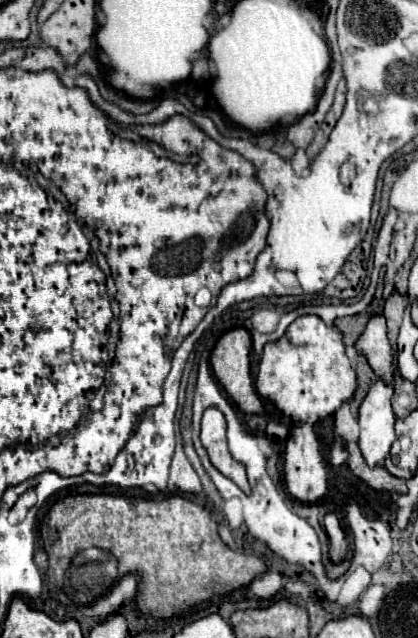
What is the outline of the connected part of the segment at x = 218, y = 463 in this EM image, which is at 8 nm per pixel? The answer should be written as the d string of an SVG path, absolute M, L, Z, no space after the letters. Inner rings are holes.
M214 407L206 409L206 413L202 417L200 439L202 439L204 449L210 455L212 465L224 477L232 479L244 493L250 493L250 485L248 485L248 479L246 479L244 465L234 461L230 451L228 451L228 445L226 445L226 419L218 409L214 409Z

